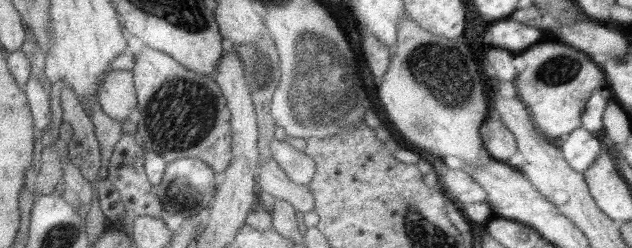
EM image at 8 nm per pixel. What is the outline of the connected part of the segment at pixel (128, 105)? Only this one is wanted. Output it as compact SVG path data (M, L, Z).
M107 71L103 73L103 79L95 91L95 99L99 99L99 107L103 113L121 123L129 119L129 113L137 105L137 93L133 83L131 71Z

